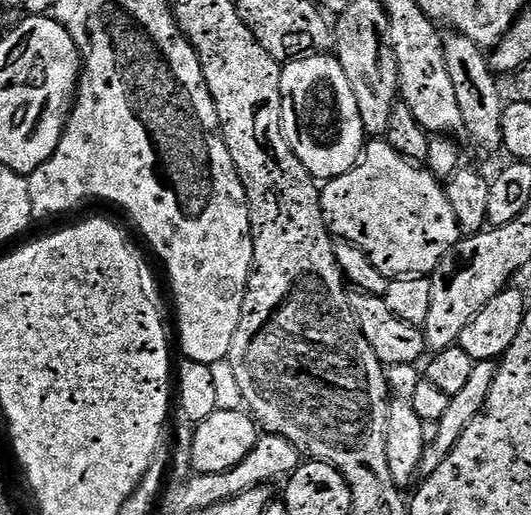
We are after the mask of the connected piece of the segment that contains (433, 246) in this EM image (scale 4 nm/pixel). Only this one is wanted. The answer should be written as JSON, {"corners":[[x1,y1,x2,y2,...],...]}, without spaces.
{"corners":[[383,138,372,139,366,145,359,163,354,168,349,169,345,174,335,176,333,179,326,181,322,185,319,201,323,207,323,217,331,230,332,237,357,246,367,255,369,262,373,262,373,266,377,266,377,270,381,270,381,274,385,274,389,278,426,277,435,271,435,267,441,262,441,258,445,258,445,254,450,252,461,239,457,218,453,214,453,206,449,202,444,185,436,180,426,167,416,166,412,161,405,159,398,150]]}

